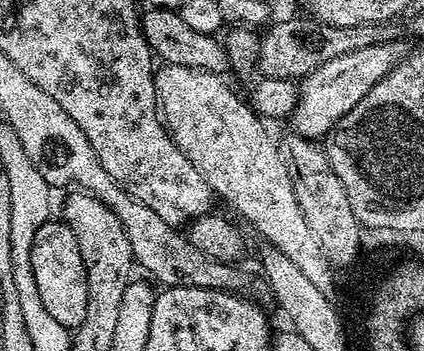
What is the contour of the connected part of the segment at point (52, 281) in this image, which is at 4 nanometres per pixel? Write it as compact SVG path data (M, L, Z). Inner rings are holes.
M48 219L36 230L36 238L32 238L32 274L36 274L36 287L48 314L60 326L78 328L88 310L88 282L84 258L80 258L80 246L76 246L76 234L61 219Z

